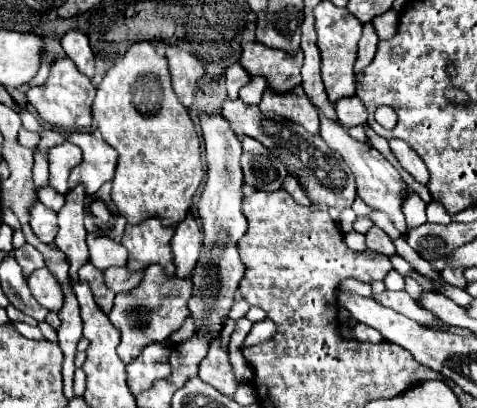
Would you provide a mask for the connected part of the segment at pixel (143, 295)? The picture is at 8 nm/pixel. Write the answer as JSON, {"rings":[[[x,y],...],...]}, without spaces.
{"rings":[[[148,267],[140,285],[128,293],[118,293],[114,299],[114,307],[110,311],[110,321],[122,333],[122,341],[118,347],[118,355],[124,363],[134,361],[140,351],[150,343],[166,341],[174,331],[178,331],[188,317],[186,301],[190,299],[190,277],[166,277],[162,275],[162,267]]]}

